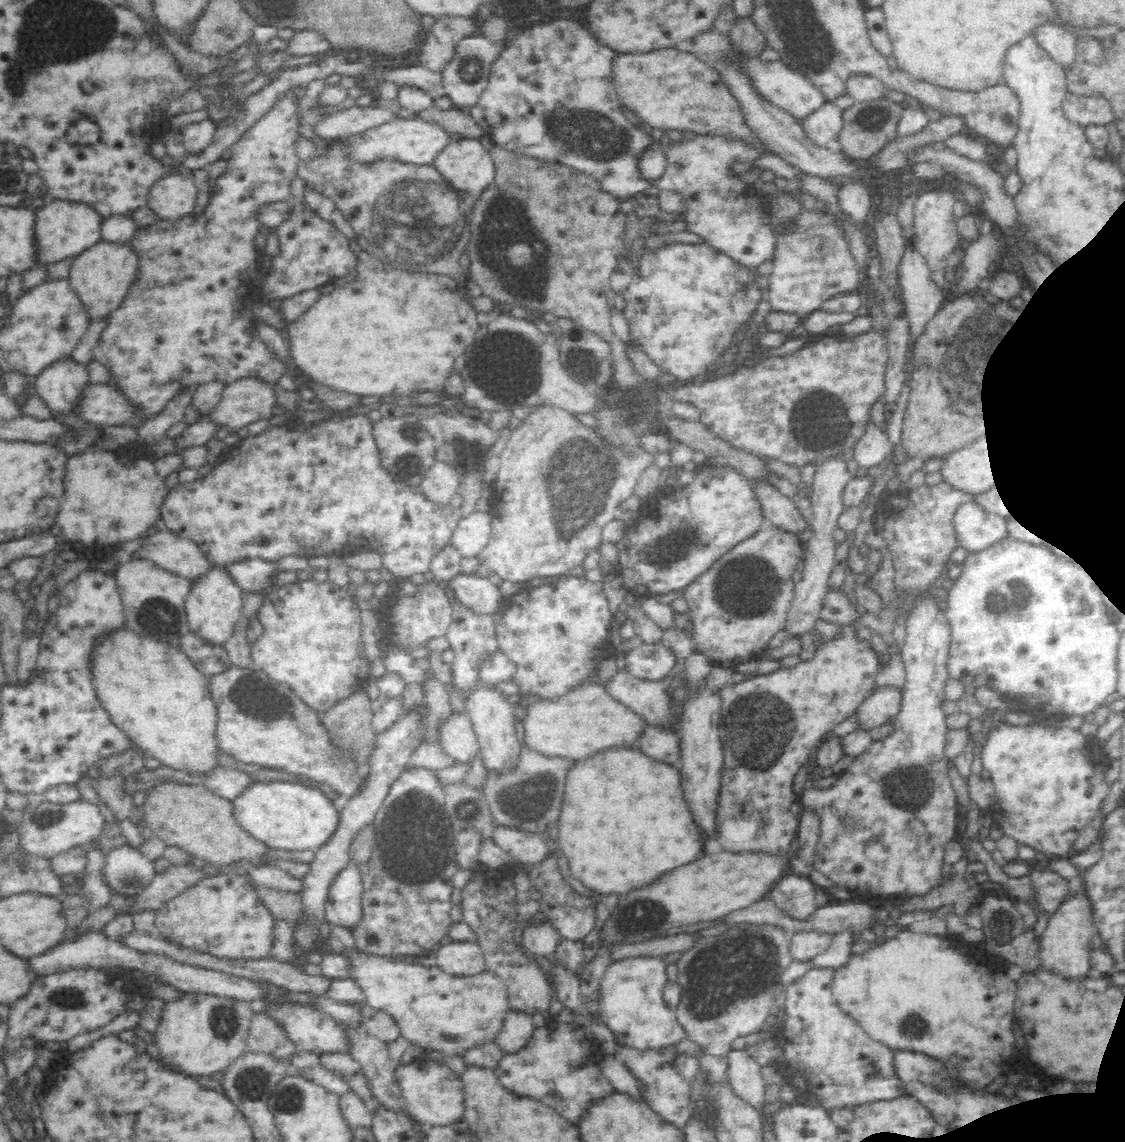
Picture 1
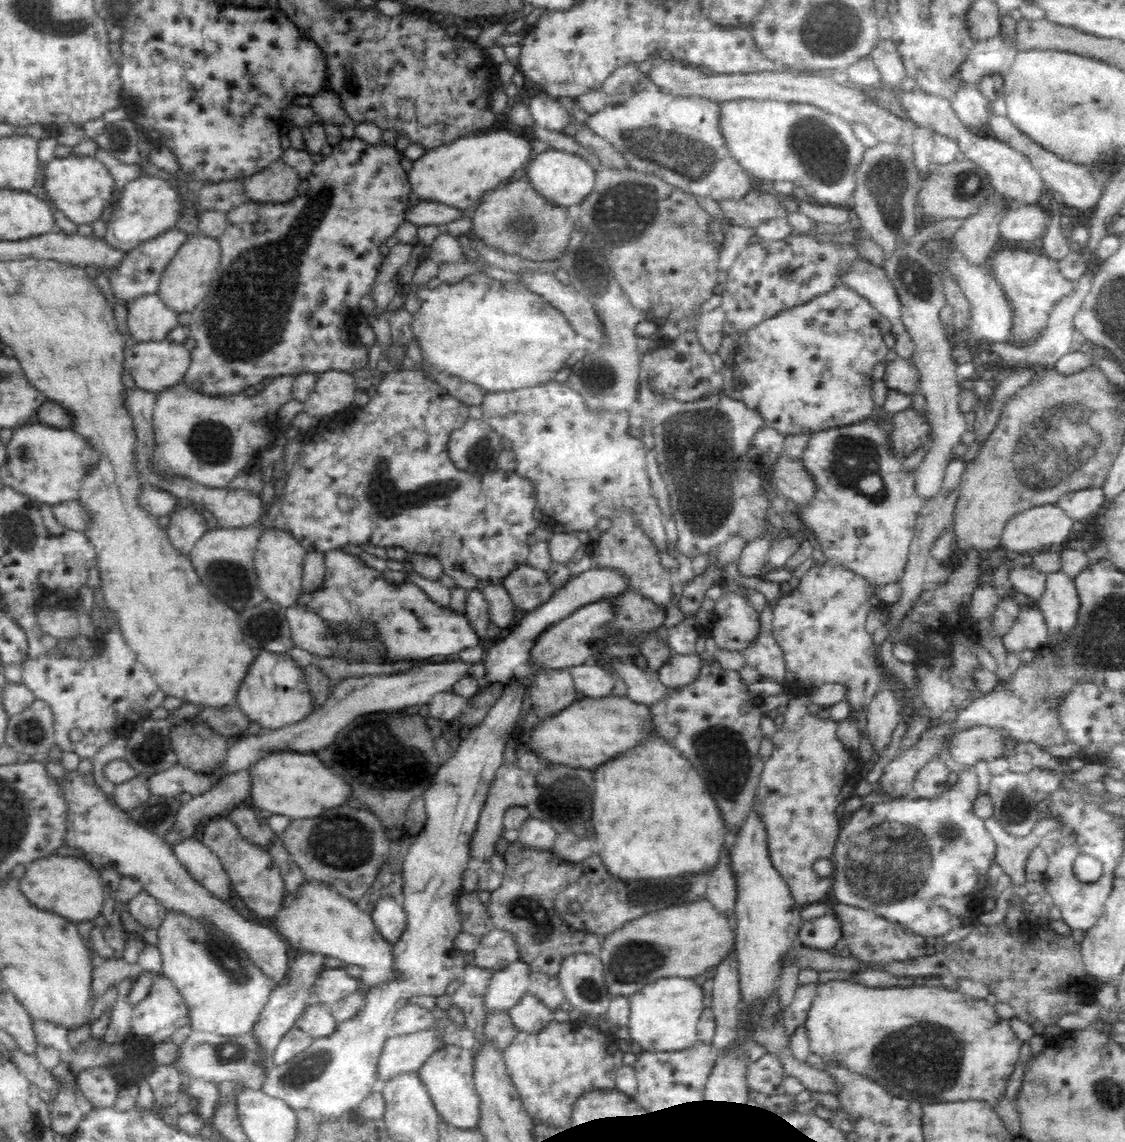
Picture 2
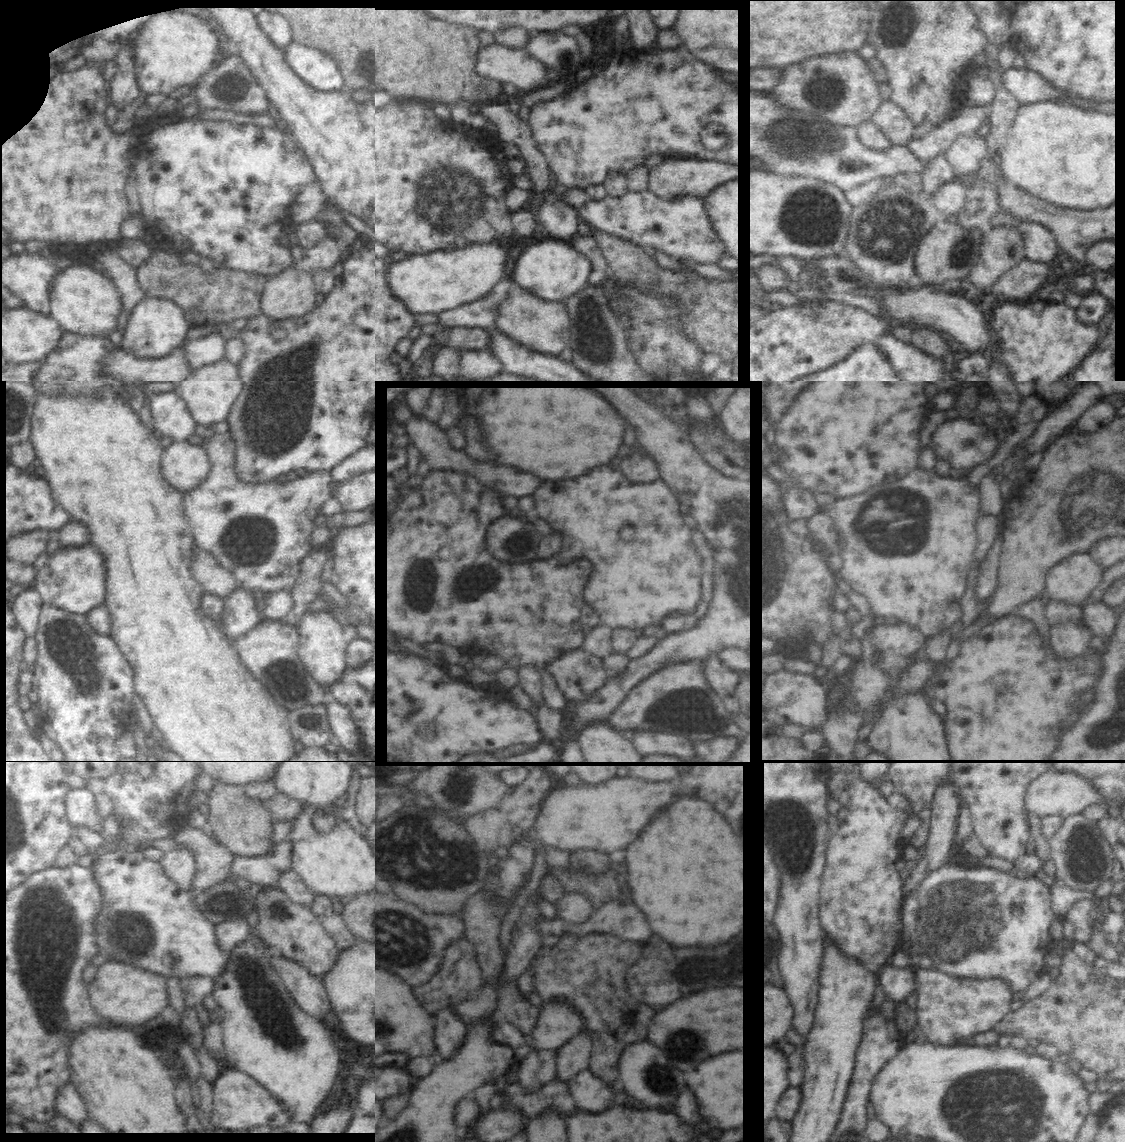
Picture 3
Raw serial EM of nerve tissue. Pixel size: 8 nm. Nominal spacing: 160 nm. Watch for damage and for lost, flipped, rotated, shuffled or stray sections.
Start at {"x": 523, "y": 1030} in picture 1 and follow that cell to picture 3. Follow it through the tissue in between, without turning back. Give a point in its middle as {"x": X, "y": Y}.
{"x": 590, "y": 1094}

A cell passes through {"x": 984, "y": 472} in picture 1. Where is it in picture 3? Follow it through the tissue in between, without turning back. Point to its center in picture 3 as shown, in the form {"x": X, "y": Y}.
{"x": 1074, "y": 580}

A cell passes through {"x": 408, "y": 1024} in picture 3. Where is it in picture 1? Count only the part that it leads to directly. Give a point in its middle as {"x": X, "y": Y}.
{"x": 445, "y": 1013}

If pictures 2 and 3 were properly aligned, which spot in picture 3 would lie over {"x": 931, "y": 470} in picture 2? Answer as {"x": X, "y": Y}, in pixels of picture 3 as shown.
{"x": 977, "y": 523}

